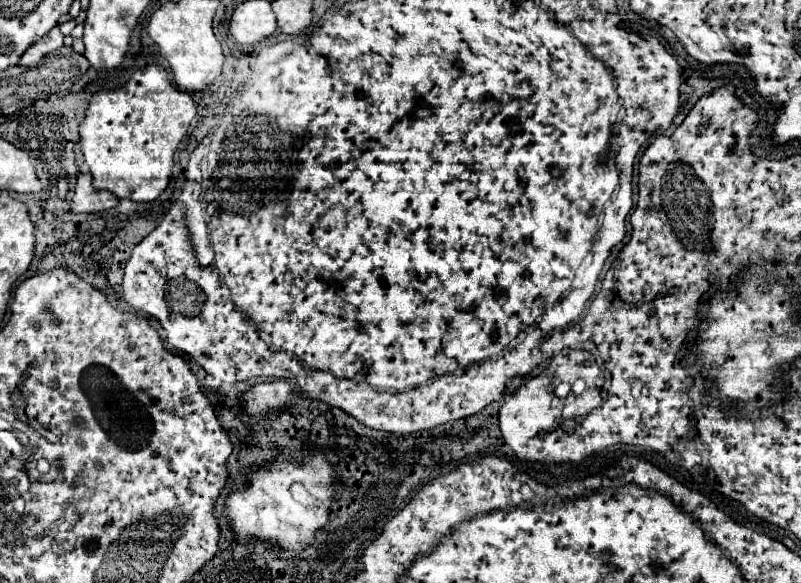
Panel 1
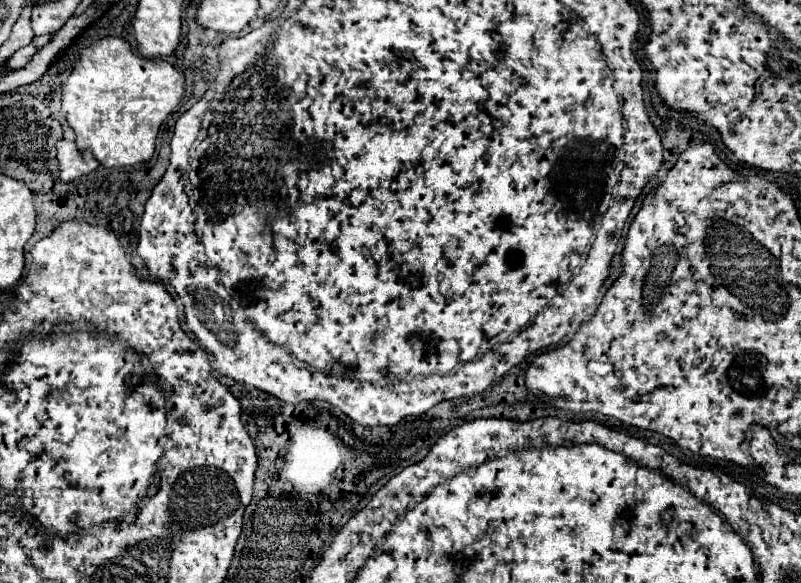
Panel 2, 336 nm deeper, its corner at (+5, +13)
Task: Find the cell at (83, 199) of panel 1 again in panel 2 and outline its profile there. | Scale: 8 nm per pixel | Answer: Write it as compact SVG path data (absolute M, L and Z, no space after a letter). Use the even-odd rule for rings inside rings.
M58 140L56 150L58 150L58 164L60 164L60 180L64 184L80 176L86 176L100 166L92 154L82 154L74 142Z

